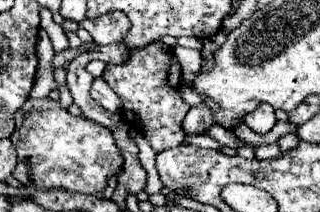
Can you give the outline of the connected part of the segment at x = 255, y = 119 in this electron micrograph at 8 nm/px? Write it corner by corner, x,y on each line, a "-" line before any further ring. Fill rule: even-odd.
258,105
252,113
248,113
246,117
244,117
244,121
246,121
246,125
254,131
254,133
260,133
260,135
264,135
264,133
268,133
272,127
274,127
274,123
276,123
276,117
274,117
274,107
272,105

